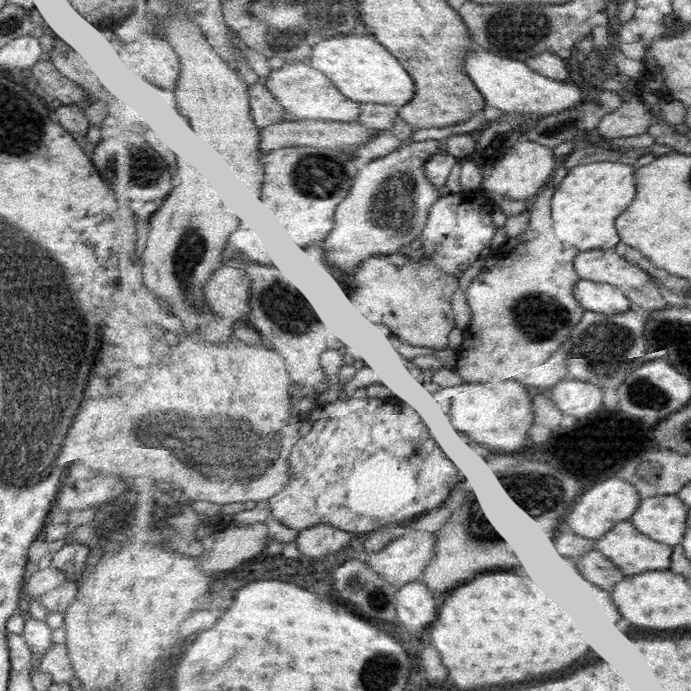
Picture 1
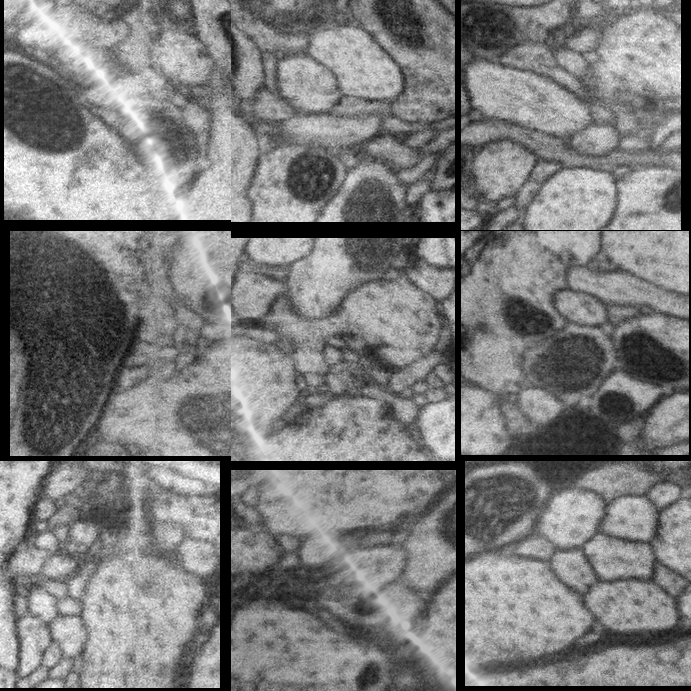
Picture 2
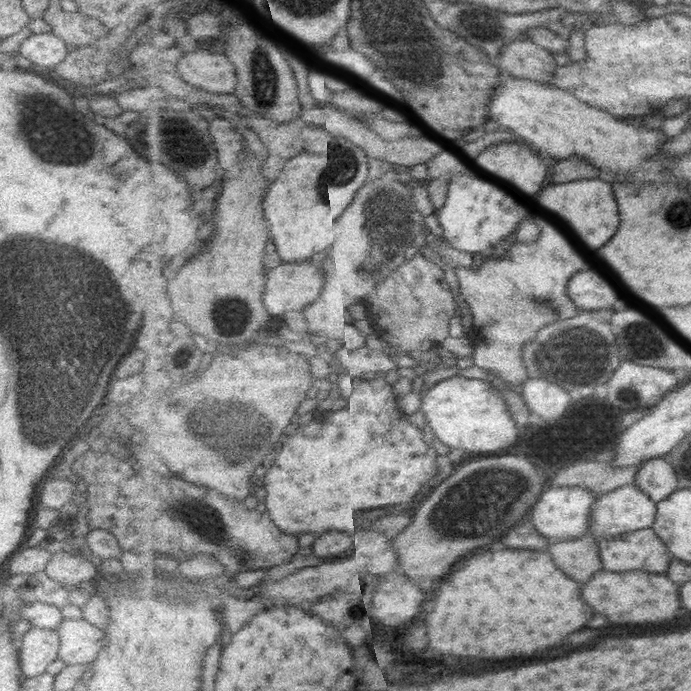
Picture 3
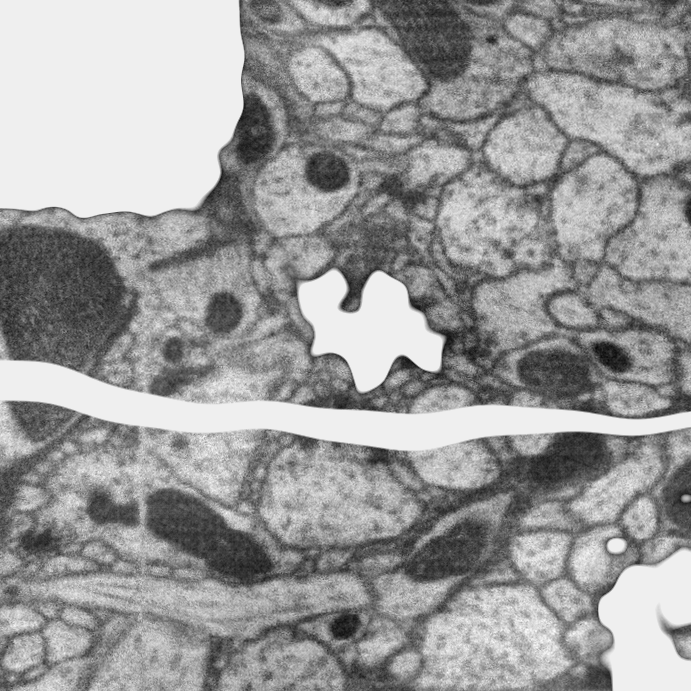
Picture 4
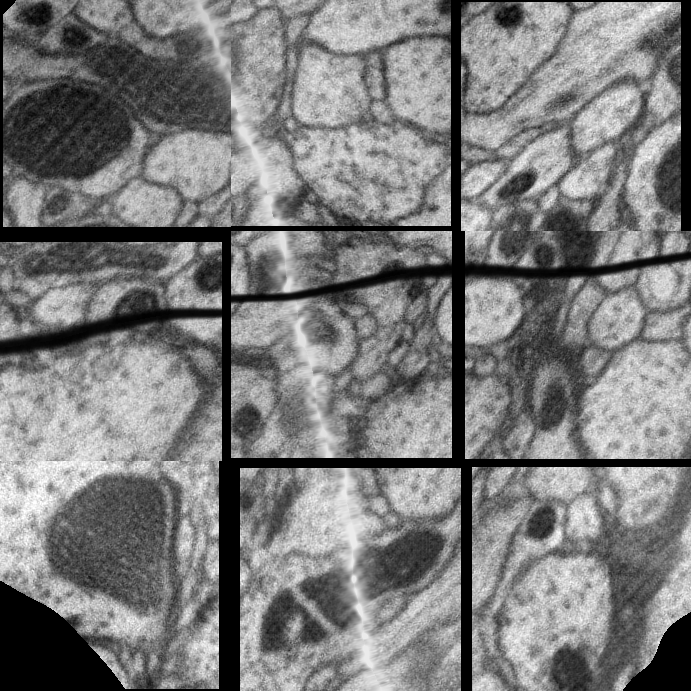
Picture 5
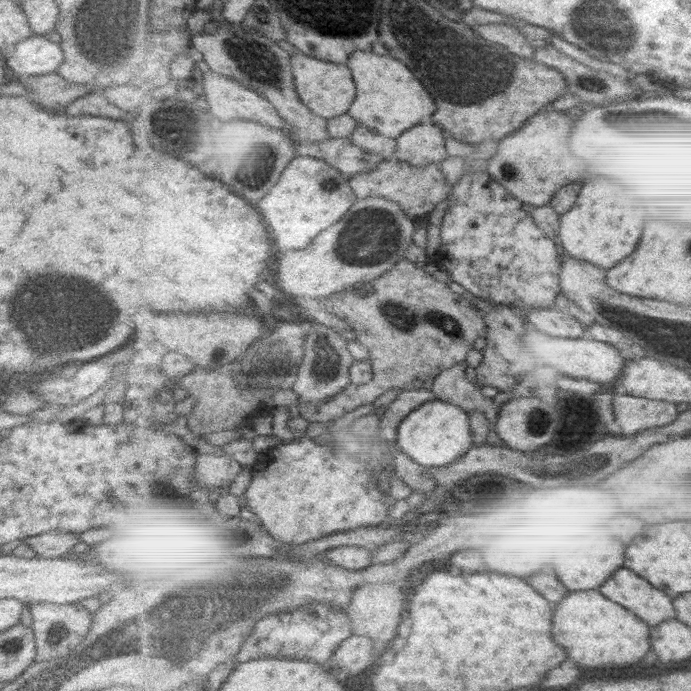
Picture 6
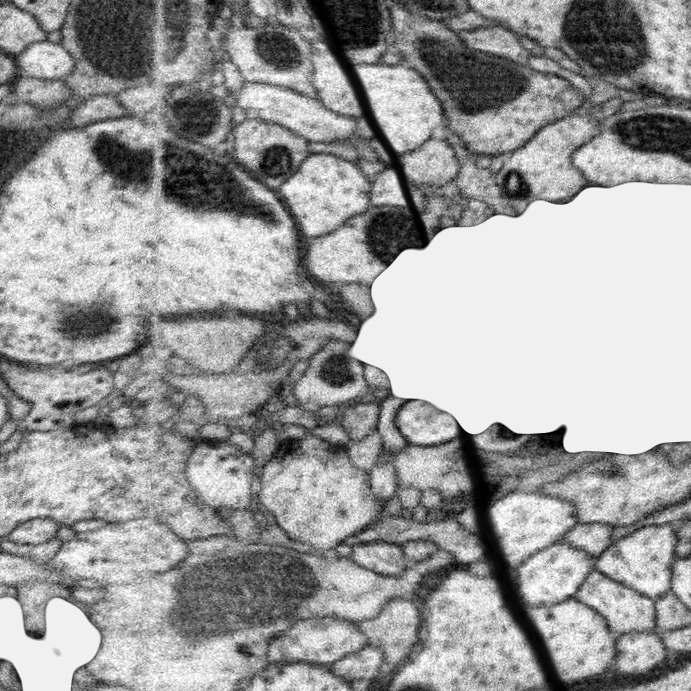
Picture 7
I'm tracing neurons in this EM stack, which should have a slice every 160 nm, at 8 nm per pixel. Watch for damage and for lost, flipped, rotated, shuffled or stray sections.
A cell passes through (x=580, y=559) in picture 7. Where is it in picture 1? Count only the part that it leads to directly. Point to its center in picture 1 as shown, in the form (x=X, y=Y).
(x=665, y=518)

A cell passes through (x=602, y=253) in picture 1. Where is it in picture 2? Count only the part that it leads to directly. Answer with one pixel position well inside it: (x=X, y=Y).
(x=622, y=288)

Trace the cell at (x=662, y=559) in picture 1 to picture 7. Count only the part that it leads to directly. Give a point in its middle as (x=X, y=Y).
(x=627, y=612)

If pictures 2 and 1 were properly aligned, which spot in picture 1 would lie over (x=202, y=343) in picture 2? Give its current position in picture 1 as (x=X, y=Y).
(x=176, y=355)

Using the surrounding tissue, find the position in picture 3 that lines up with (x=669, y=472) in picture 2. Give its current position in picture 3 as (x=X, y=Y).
(x=676, y=460)

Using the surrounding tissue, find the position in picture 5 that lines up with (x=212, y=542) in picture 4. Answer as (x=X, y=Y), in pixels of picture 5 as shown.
(x=386, y=567)

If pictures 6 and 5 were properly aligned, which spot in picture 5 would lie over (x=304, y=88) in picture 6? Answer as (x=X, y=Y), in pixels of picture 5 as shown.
(x=137, y=220)

